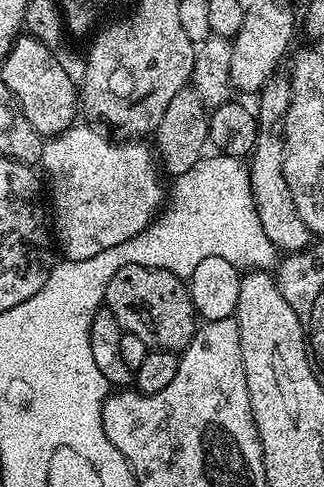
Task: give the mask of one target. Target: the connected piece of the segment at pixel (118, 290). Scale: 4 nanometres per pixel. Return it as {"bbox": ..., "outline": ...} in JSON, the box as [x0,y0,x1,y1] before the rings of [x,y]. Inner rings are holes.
{"bbox":[104,265,198,351],"outline":[[[140,265],[120,267],[118,273],[110,279],[110,284],[107,285],[104,305],[107,310],[112,310],[115,320],[127,334],[141,338],[150,349],[182,351],[192,340],[198,326],[196,305],[189,286],[185,280],[178,278],[168,270]]]}

